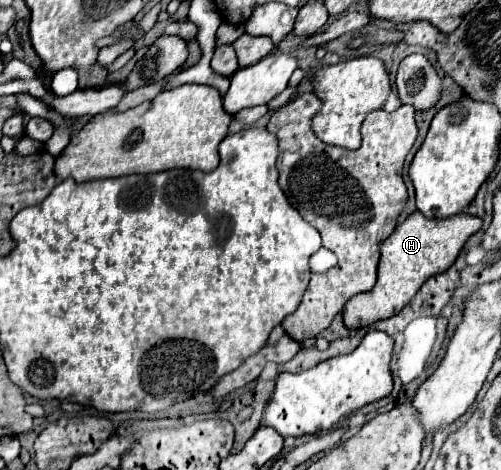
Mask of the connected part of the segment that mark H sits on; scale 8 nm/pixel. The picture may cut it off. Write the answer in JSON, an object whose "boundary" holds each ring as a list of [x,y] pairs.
{"boundary":[[[419,210],[413,212],[405,222],[401,222],[393,234],[381,244],[381,260],[379,274],[373,290],[365,294],[357,294],[347,300],[343,308],[343,322],[347,328],[367,328],[377,320],[385,320],[395,316],[423,286],[423,282],[435,274],[445,272],[459,256],[463,244],[471,234],[481,228],[481,218],[471,216],[467,212],[453,214],[449,218],[431,220],[425,218]]]}

